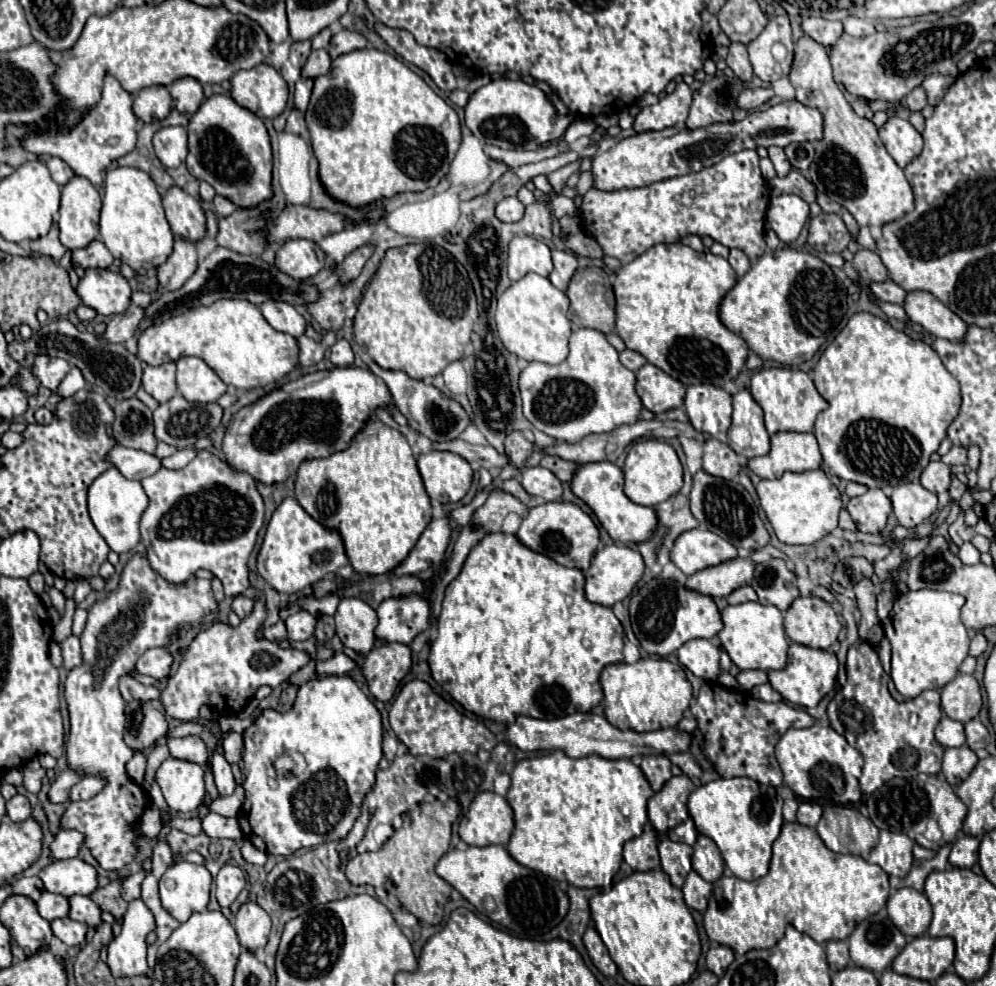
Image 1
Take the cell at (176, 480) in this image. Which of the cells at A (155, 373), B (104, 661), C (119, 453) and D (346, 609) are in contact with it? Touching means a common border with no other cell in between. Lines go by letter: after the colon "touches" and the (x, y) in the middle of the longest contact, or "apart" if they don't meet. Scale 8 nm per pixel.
A: apart
B: touches (161, 575)
C: touches (150, 475)
D: apart

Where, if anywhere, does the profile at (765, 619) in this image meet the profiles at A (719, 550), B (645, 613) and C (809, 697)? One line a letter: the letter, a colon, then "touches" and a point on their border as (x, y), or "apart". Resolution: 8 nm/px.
A: apart
B: touches (722, 624)
C: touches (786, 660)

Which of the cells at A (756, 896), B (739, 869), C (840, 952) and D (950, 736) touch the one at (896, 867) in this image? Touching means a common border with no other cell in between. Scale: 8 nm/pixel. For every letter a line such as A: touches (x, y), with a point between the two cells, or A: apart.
A: touches (878, 865)
B: apart
C: apart
D: apart

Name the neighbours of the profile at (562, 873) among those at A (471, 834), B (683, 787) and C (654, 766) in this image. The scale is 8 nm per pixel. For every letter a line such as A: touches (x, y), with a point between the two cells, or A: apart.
A: touches (513, 818)
B: touches (647, 809)
C: touches (645, 777)

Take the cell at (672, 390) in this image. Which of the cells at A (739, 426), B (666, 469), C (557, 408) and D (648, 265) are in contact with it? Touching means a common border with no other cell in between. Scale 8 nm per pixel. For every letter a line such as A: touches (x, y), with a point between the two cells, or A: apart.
A: apart
B: apart
C: touches (636, 391)
D: touches (667, 373)

